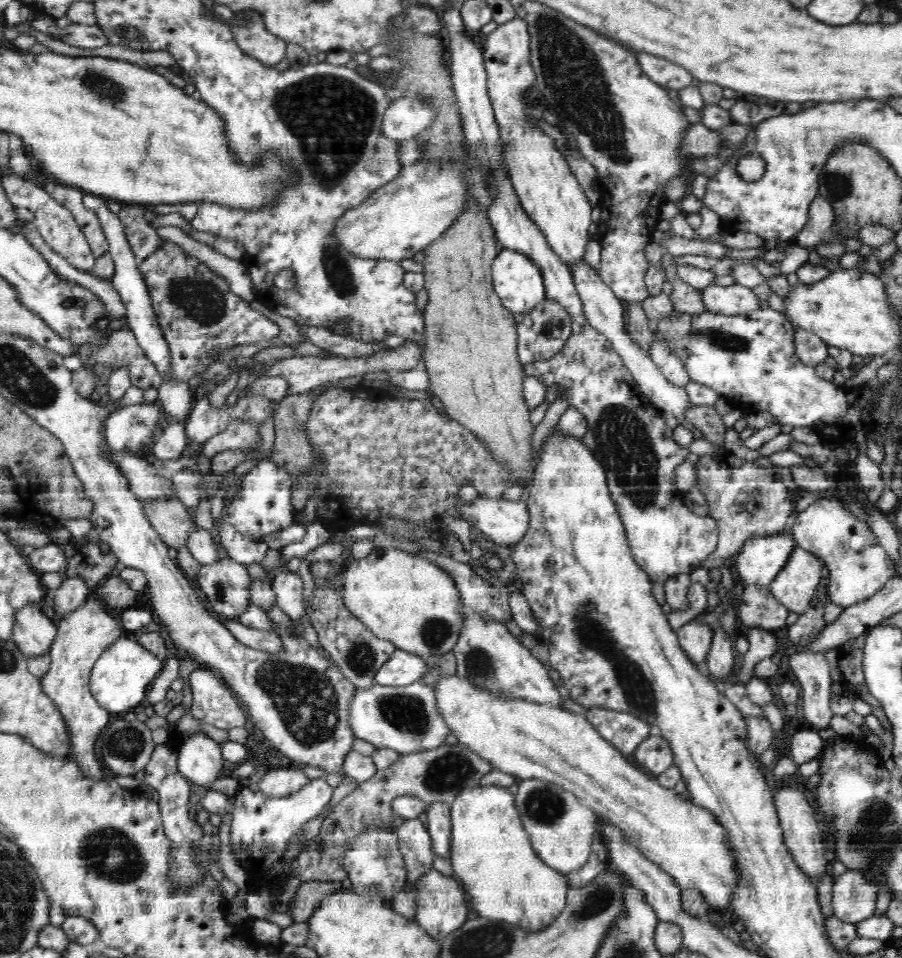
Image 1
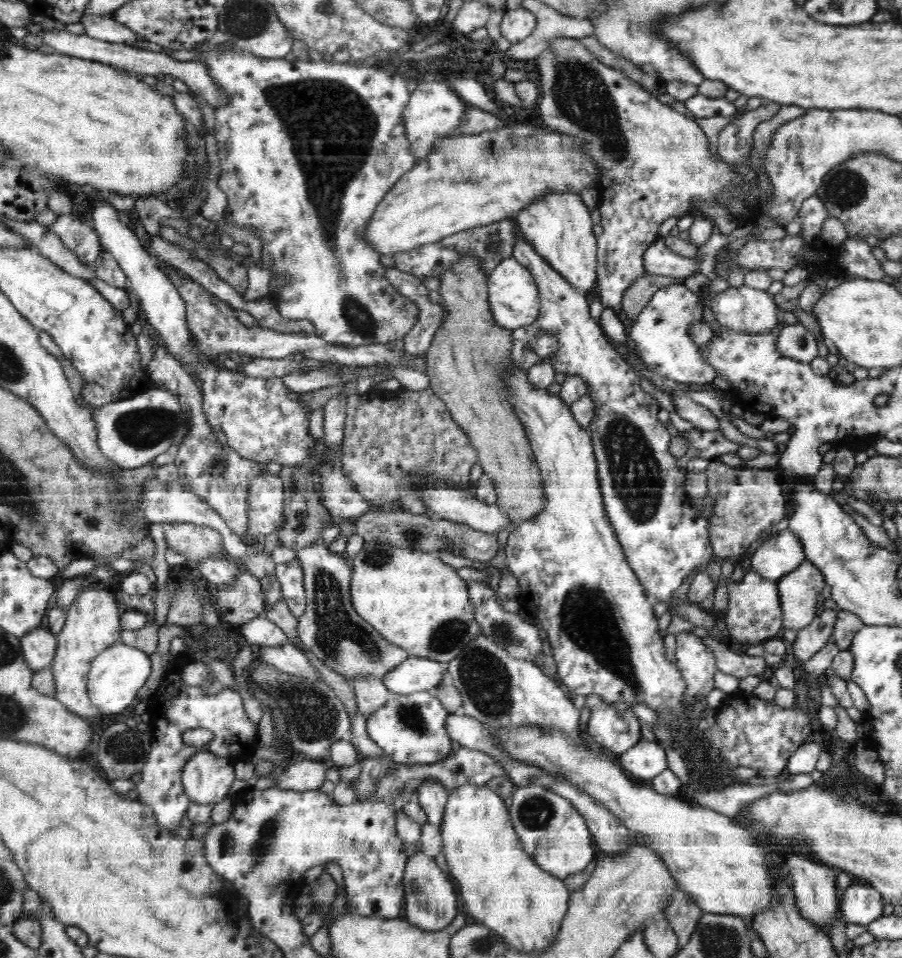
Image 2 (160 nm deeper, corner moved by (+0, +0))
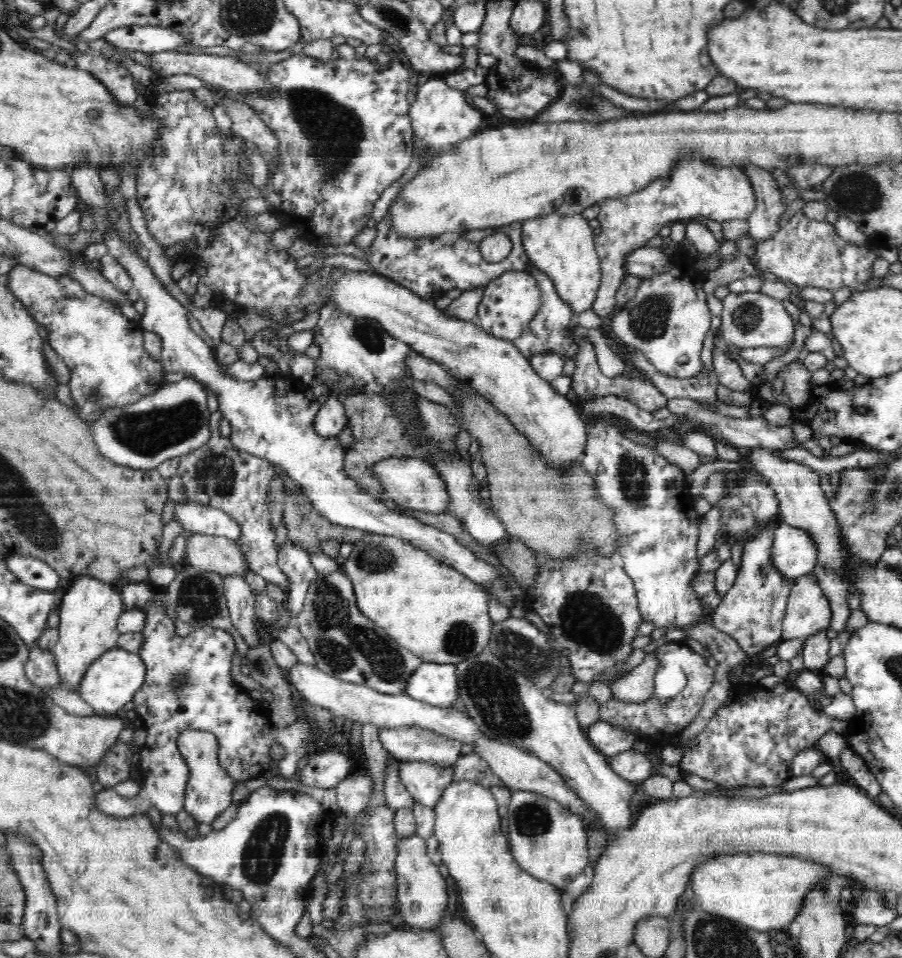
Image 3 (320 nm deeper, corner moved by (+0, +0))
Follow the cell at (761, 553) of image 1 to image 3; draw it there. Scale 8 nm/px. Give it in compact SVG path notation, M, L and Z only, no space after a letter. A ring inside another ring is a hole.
M780 523L774 530L770 560L787 579L810 574L818 562L818 547L806 531Z

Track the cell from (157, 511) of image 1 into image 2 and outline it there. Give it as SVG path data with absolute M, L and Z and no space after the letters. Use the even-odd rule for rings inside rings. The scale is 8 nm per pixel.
M164 522L163 528L167 546L186 557L188 570L193 571L208 556L224 558L222 535L213 528L187 522Z

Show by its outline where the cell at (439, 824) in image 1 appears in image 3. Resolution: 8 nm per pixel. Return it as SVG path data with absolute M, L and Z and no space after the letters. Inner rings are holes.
M400 762L398 776L416 802L436 807L446 788L454 781L454 769L428 763Z

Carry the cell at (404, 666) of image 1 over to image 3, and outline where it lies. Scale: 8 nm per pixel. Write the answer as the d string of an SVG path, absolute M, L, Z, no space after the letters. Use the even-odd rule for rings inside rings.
M422 661L410 676L406 693L414 700L435 707L452 708L459 702L457 680L455 664Z

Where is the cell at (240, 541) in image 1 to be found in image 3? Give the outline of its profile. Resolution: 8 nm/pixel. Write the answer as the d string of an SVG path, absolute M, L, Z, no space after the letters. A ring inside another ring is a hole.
M187 499L182 504L175 504L174 520L184 530L208 536L224 536L237 541L242 536L238 523L223 510L202 506Z

